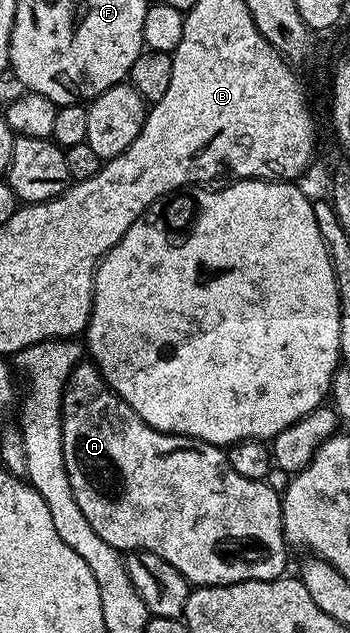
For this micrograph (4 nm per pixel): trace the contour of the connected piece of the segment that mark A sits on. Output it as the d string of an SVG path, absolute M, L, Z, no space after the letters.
M92 362L77 364L69 375L69 380L65 384L65 397L61 403L61 421L63 462L67 462L67 478L71 478L75 502L79 502L79 510L83 510L87 522L91 522L91 530L95 530L95 534L99 534L103 542L118 550L140 550L159 554L159 558L171 562L171 566L175 566L175 570L179 570L179 574L183 574L183 578L187 578L193 586L238 584L244 580L275 580L286 575L285 563L289 560L290 549L285 542L285 531L281 521L281 496L278 489L276 492L265 480L252 480L243 478L243 474L235 474L235 470L231 470L228 455L218 445L208 444L190 436L160 432L147 426L147 422L143 422L143 418L139 418L139 414L135 414L135 410L131 410L131 406L127 406L123 398L119 398L109 389L109 383L101 377L101 371Z

